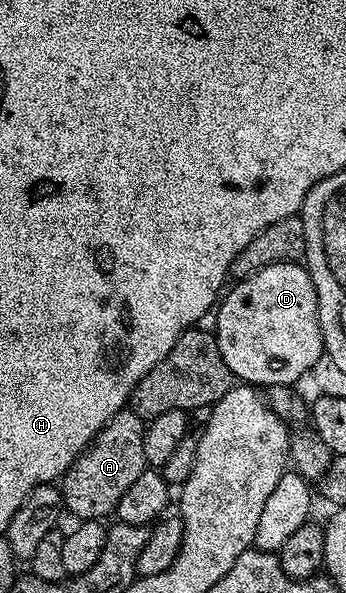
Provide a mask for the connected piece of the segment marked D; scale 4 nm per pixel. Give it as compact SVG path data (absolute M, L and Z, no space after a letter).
M300 263L270 265L232 286L227 288L217 306L218 323L215 337L218 349L222 349L222 361L226 361L237 380L260 389L283 383L299 384L302 376L325 354L324 338L320 332L316 286L308 275L307 266Z

